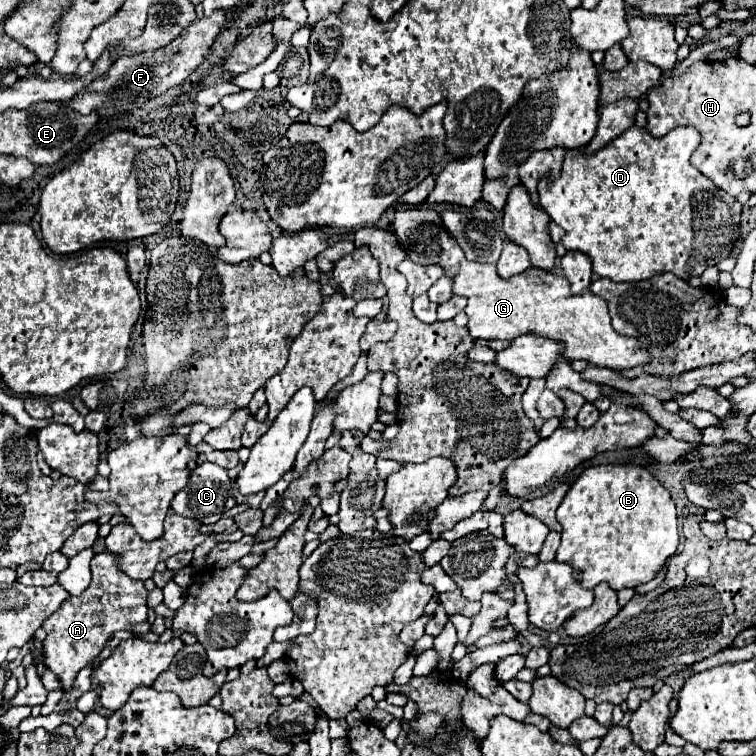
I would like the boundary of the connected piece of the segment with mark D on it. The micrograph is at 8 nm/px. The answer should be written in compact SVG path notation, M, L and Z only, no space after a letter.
M631 127L595 155L567 151L561 177L555 181L539 181L539 205L565 229L565 249L585 253L593 263L593 273L599 277L615 283L645 281L667 271L683 281L701 277L707 267L731 255L733 243L739 239L743 205L727 193L723 197L711 179L691 167L689 157L699 141L701 135L693 127L673 129L663 139L651 137L645 129Z

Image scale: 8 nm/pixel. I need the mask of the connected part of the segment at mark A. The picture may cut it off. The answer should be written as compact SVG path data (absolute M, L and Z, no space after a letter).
M97 553L91 559L93 581L85 593L69 597L49 619L43 621L43 629L47 631L47 639L43 641L43 663L59 675L65 691L71 689L77 673L97 659L111 633L131 629L147 619L147 589L143 587L143 581L135 581L121 573L115 559L113 553Z

